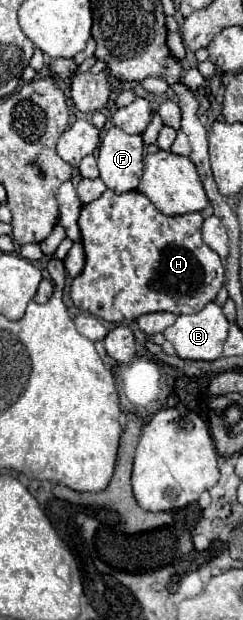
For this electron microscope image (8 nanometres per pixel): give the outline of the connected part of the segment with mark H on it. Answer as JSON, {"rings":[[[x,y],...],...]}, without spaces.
{"rings":[[[107,189],[97,201],[85,205],[79,215],[79,227],[85,249],[85,269],[73,279],[73,303],[79,309],[89,311],[99,319],[111,323],[133,321],[145,313],[155,311],[169,311],[175,315],[201,311],[205,303],[211,303],[217,297],[219,289],[225,283],[225,269],[221,257],[209,245],[203,243],[201,225],[201,213],[167,217],[159,213],[155,205],[137,191],[115,195]]]}

